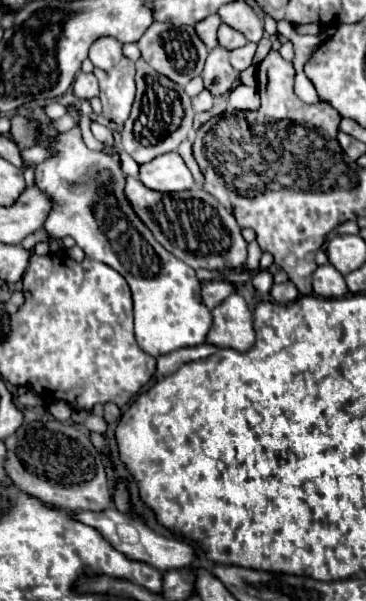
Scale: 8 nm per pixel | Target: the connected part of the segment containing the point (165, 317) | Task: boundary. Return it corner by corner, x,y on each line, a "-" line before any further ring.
68,104
66,112
76,120
76,126
70,128
68,132
56,134
56,136
46,136
44,148
50,152
50,158
44,162
36,164
34,172
34,182
36,186
52,200
52,208
44,220
44,230
54,236
54,238
64,238
72,236
76,244
86,252
88,258
98,260
114,268
124,276
132,290
134,298
134,332
136,332
136,342
138,346
158,358
160,354
174,352
182,346
196,346
206,340
208,328
212,324
210,310
202,306
200,298
200,282
190,266
186,266
182,260
174,258
148,230
148,226
136,216
132,204
128,202
124,194
126,186
126,174
122,172
120,166
120,156
116,152
102,152
102,150
90,150
86,148
80,132
80,112
78,106

